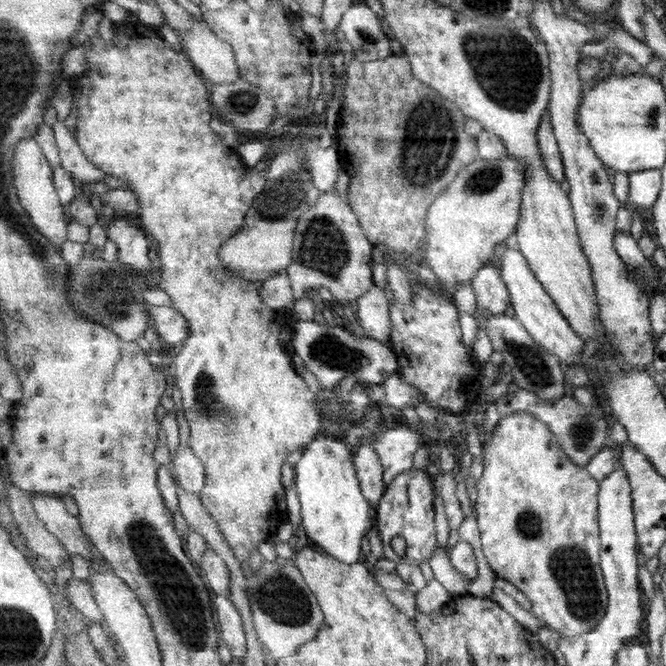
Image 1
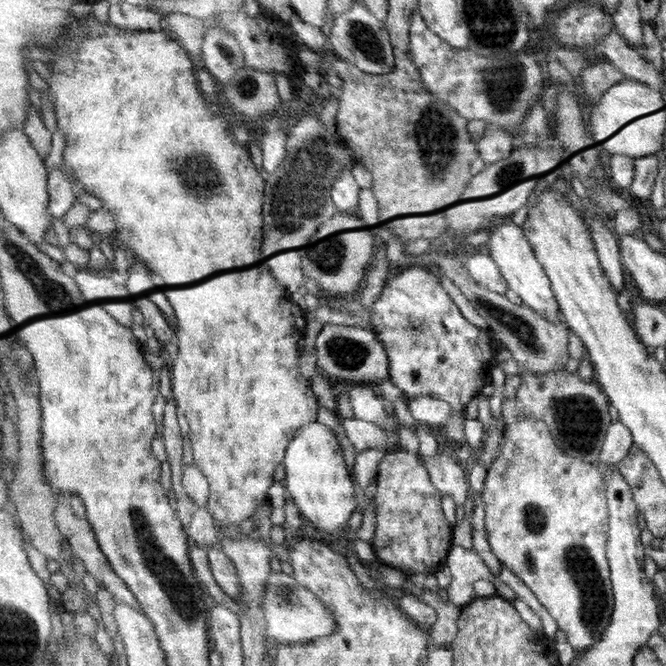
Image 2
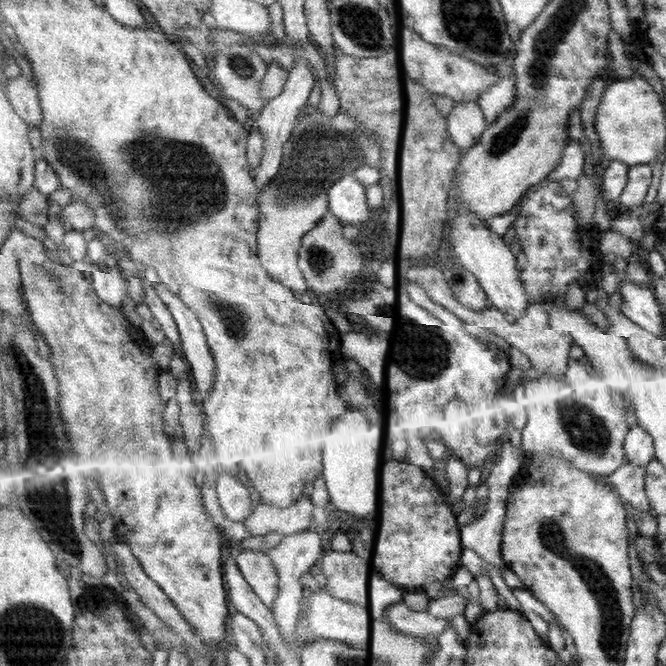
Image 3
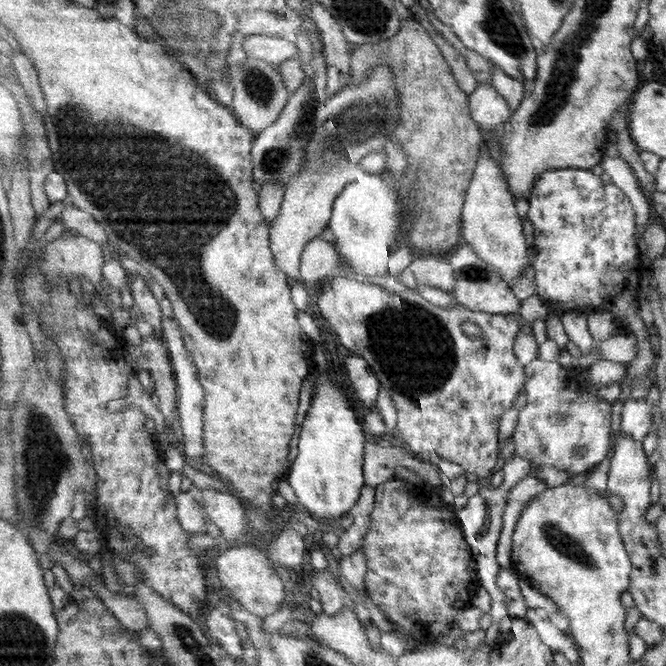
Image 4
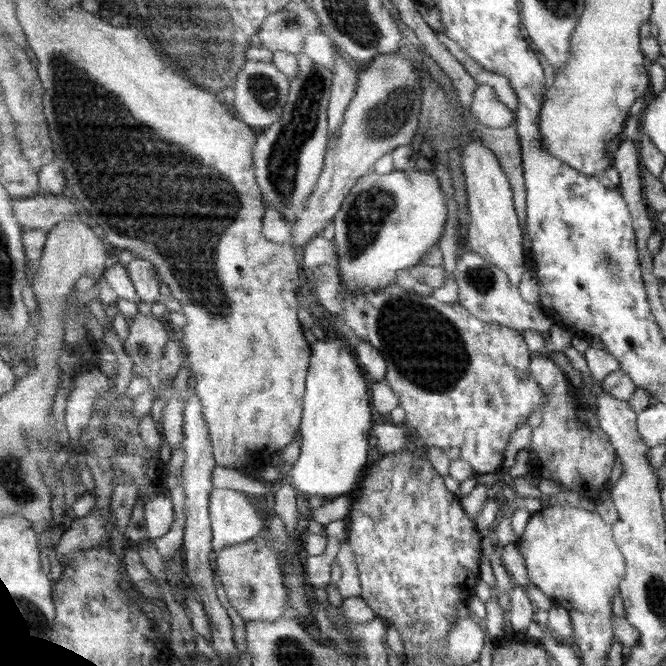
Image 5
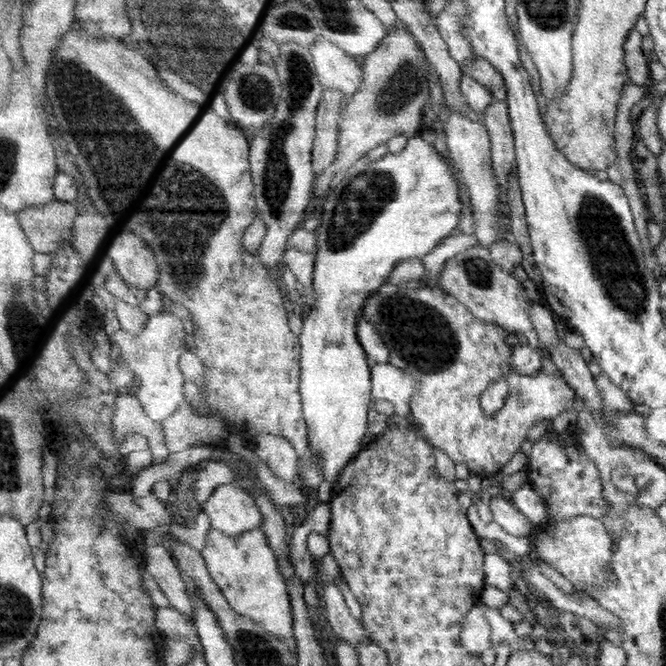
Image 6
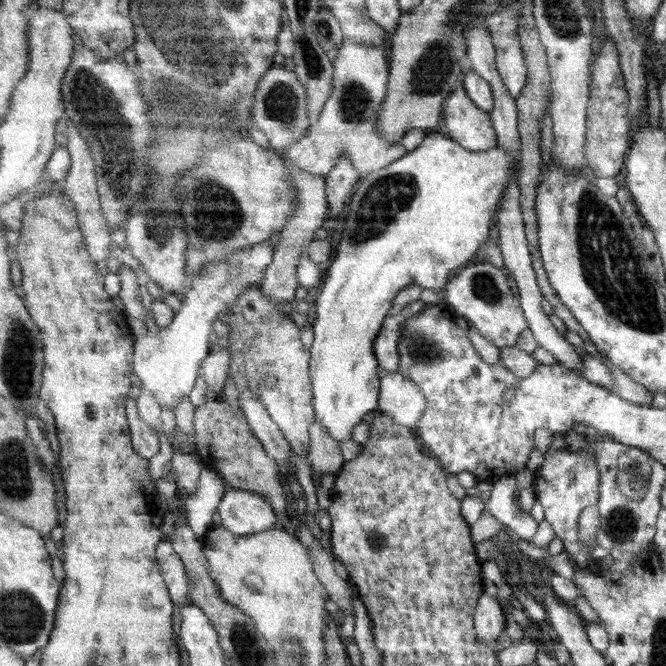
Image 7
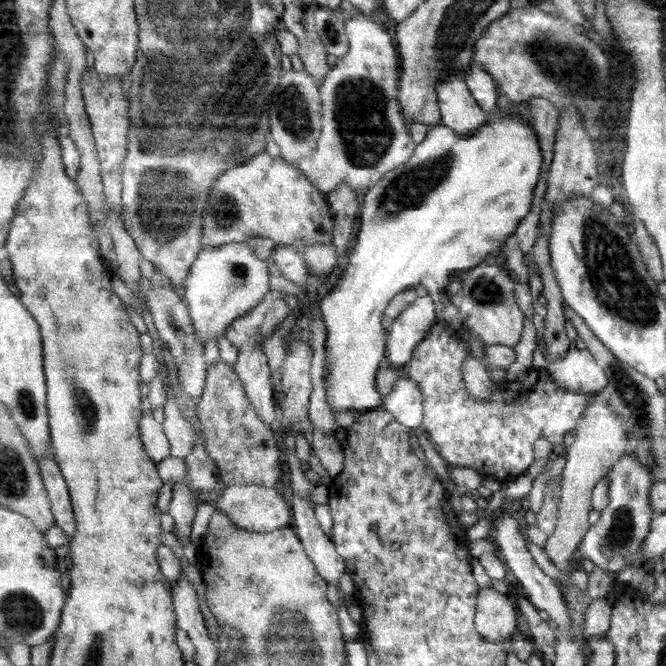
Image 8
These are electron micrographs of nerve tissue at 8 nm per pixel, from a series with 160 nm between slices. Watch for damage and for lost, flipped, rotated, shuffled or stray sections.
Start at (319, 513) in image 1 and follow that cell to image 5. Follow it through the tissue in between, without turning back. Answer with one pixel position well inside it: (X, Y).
(337, 426)

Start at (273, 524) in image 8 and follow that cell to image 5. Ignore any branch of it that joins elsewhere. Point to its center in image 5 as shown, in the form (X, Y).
(235, 521)

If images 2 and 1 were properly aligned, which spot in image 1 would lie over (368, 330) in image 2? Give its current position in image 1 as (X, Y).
(372, 339)

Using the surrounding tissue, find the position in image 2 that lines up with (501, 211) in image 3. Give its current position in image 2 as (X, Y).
(522, 199)

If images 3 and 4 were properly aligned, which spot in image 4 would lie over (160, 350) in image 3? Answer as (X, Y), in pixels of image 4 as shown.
(147, 354)

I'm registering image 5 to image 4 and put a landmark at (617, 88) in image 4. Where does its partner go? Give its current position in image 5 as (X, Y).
(619, 85)

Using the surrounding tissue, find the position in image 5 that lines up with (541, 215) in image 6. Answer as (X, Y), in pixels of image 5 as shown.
(545, 224)

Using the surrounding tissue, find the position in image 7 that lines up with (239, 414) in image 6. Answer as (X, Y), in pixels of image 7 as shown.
(245, 420)

